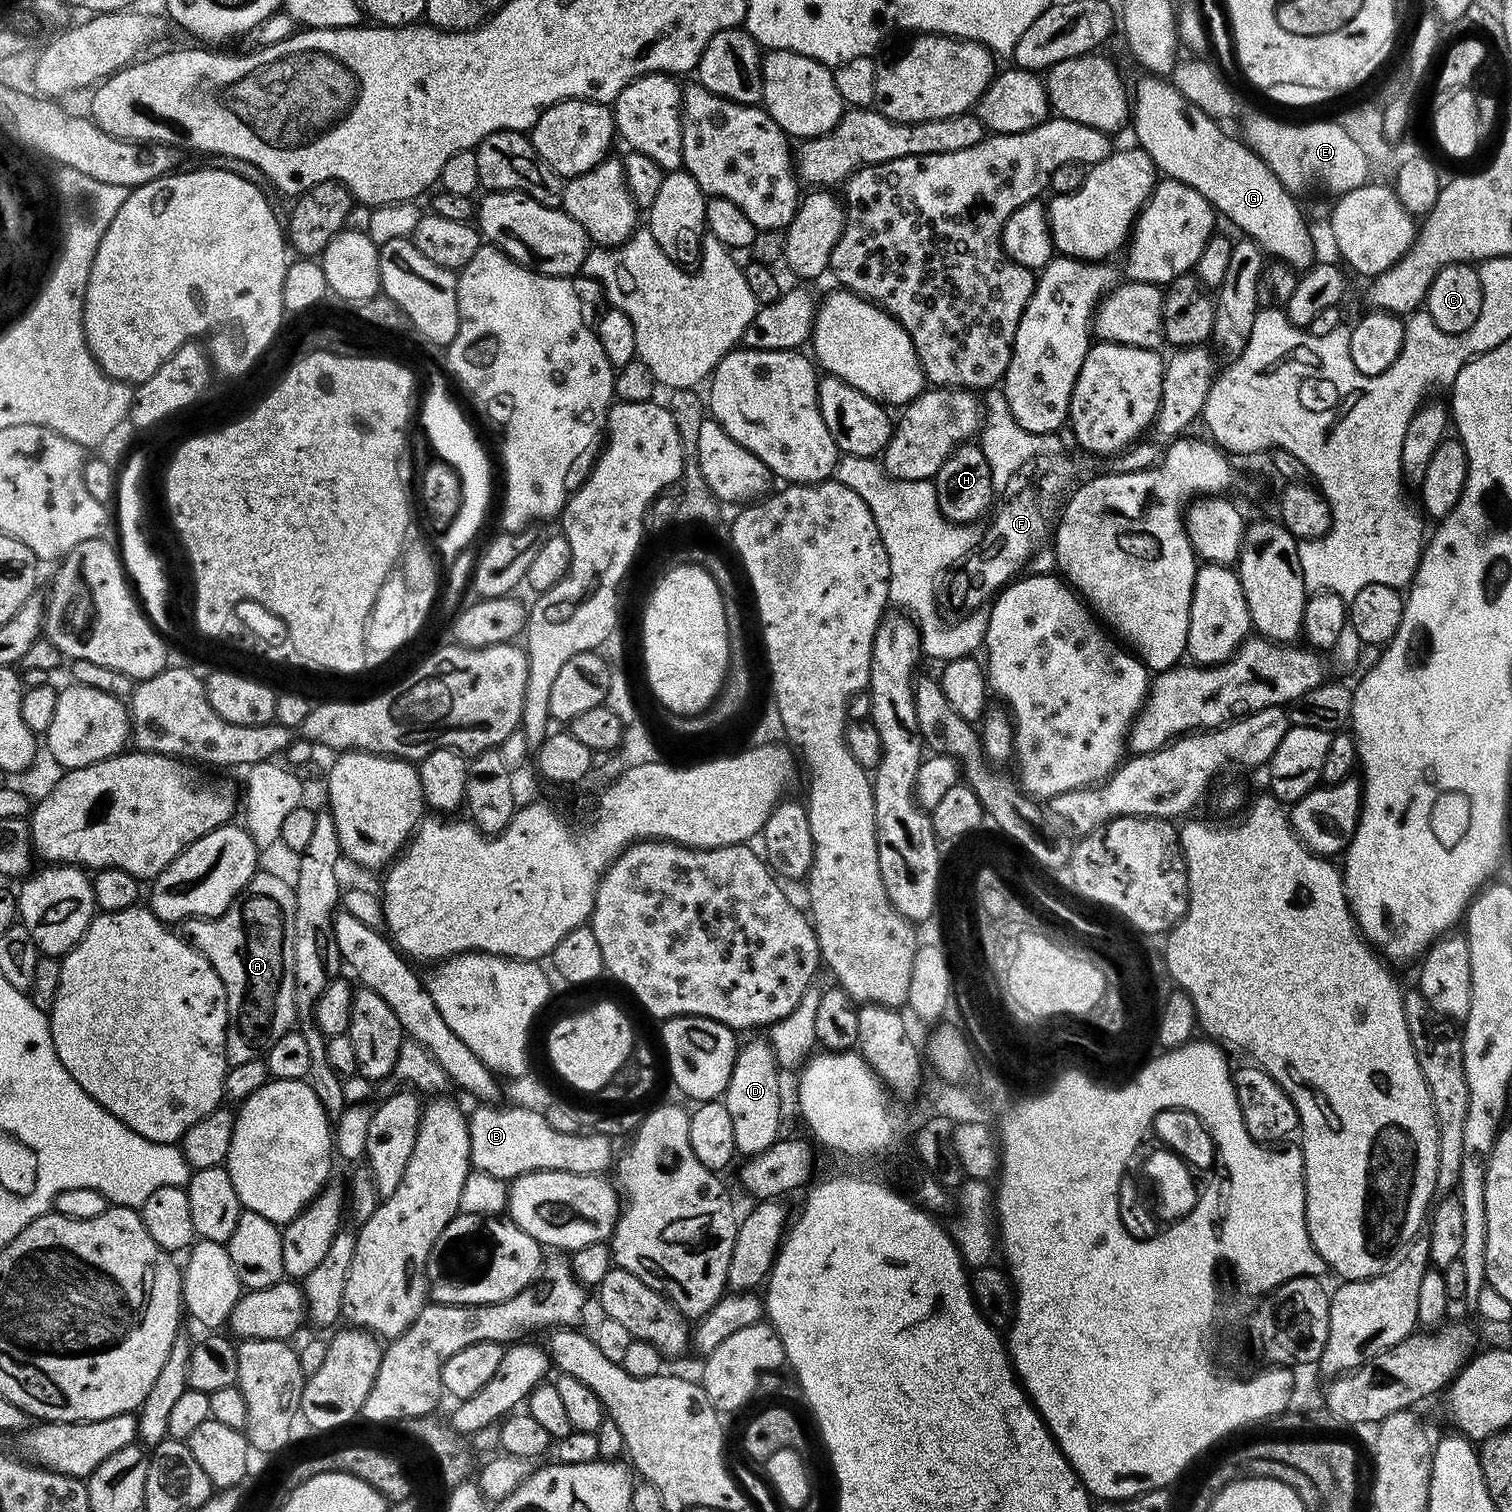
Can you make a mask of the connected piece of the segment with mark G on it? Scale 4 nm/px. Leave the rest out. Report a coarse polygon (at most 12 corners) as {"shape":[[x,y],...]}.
{"shape":[[1151,74],[1135,143],[1269,257],[1312,267],[1297,197]]}

